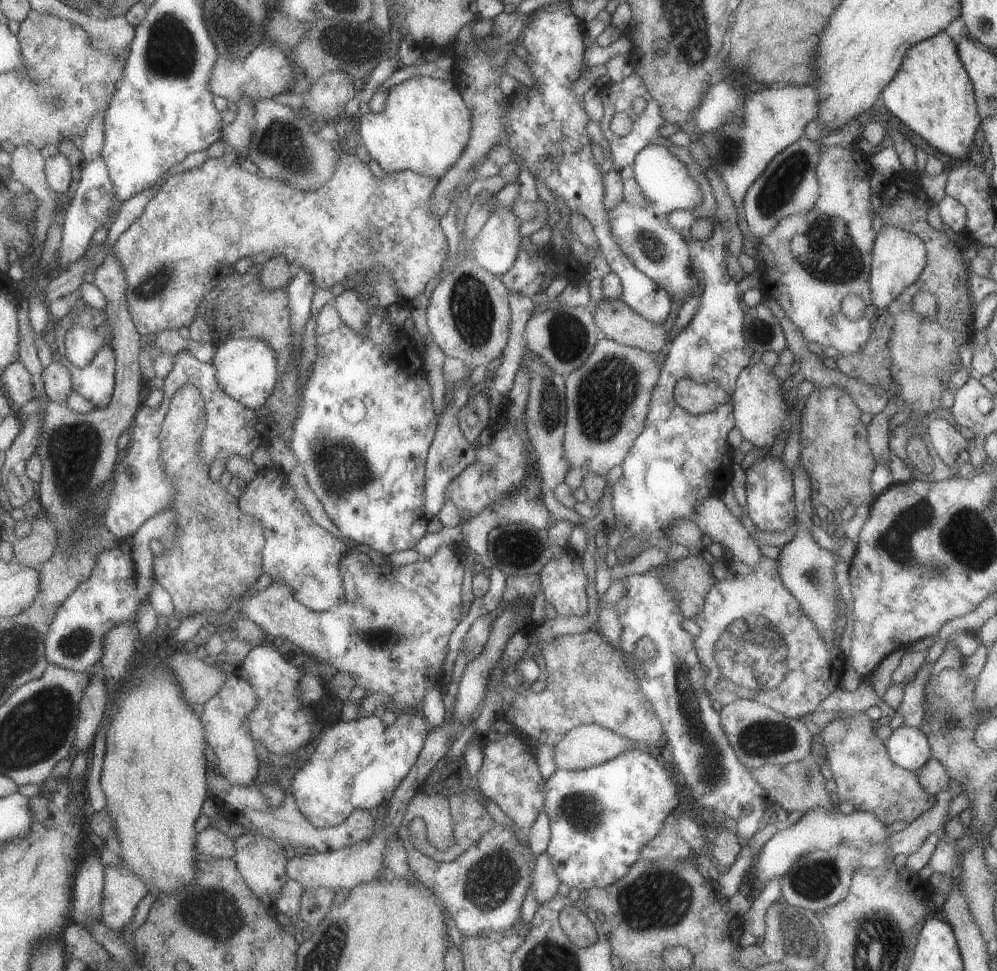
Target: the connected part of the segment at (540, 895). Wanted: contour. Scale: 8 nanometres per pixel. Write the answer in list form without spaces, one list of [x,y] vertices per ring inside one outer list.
[[[547,851],[541,853],[536,862],[533,884],[533,895],[538,906],[555,898],[560,892],[561,883],[551,855]]]

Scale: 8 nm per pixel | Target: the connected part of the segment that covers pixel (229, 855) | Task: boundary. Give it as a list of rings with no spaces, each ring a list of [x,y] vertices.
[[[208,825],[197,833],[195,838],[195,852],[215,858],[233,859],[237,854],[236,842],[227,834],[223,834],[217,827]]]

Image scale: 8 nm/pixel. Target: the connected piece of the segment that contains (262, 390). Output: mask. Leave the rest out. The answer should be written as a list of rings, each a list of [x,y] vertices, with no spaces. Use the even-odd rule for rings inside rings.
[[[242,338],[242,339],[231,339],[230,341],[224,342],[222,345],[217,346],[217,352],[213,358],[214,366],[218,370],[218,381],[221,388],[229,396],[236,398],[241,401],[245,406],[249,408],[259,410],[261,406],[265,406],[270,396],[276,387],[276,380],[280,375],[279,363],[275,349],[264,340],[254,338]]]

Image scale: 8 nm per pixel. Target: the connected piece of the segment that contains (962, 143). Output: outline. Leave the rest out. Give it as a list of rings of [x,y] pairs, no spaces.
[[[944,31],[905,51],[899,70],[883,85],[879,97],[893,116],[951,161],[967,160],[977,144],[973,136],[981,120],[974,88],[959,60],[956,44]]]

